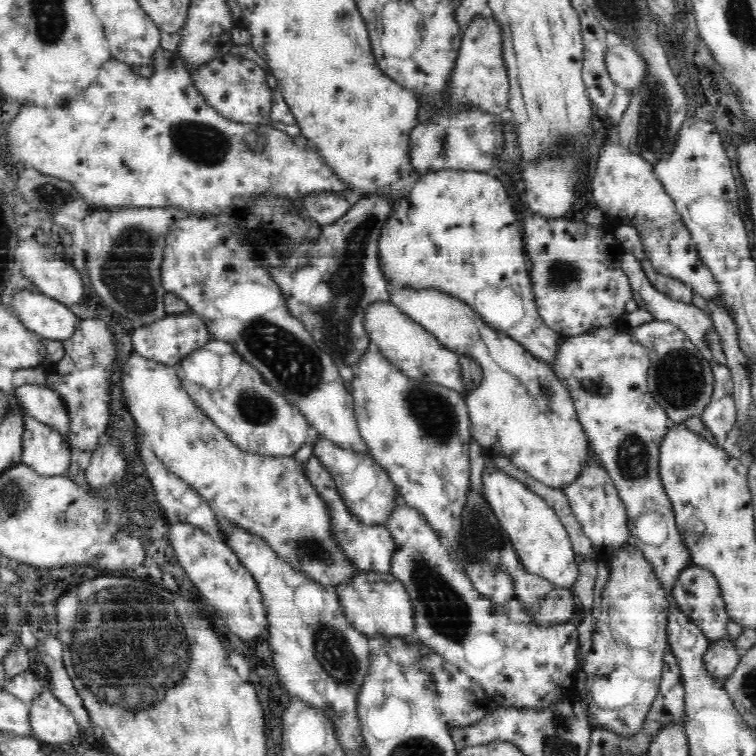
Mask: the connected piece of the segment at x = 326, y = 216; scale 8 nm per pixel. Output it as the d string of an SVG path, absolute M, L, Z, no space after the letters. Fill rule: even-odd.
M314 194L303 196L303 198L303 207L309 212L314 222L321 224L322 227L338 224L354 203L350 198L342 198L334 194Z

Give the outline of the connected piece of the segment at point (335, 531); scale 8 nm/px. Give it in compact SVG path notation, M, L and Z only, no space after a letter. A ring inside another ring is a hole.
M311 456L304 466L306 478L314 487L314 491L318 493L318 498L324 503L330 521L330 526L328 526L330 539L334 539L338 551L342 553L342 558L346 559L346 563L350 563L356 571L388 573L391 556L394 554L394 543L390 542L390 535L386 534L386 529L380 524L369 524L369 521L362 520L357 513L348 508L336 488L336 483L330 474L319 465L318 460Z

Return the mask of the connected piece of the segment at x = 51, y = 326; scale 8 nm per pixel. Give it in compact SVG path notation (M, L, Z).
M32 287L16 290L6 309L22 327L39 339L67 340L76 331L78 318L69 307Z

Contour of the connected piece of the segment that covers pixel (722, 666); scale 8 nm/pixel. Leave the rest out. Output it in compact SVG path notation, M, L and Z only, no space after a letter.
M725 633L724 636L711 637L708 640L704 660L706 668L714 676L725 680L726 676L737 667L742 655L737 640Z

